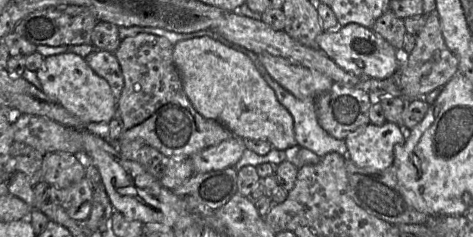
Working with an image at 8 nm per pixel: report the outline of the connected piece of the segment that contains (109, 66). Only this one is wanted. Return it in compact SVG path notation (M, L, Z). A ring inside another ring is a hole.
M97 49L86 56L85 60L97 75L108 82L117 104L124 86L124 77L114 53Z

